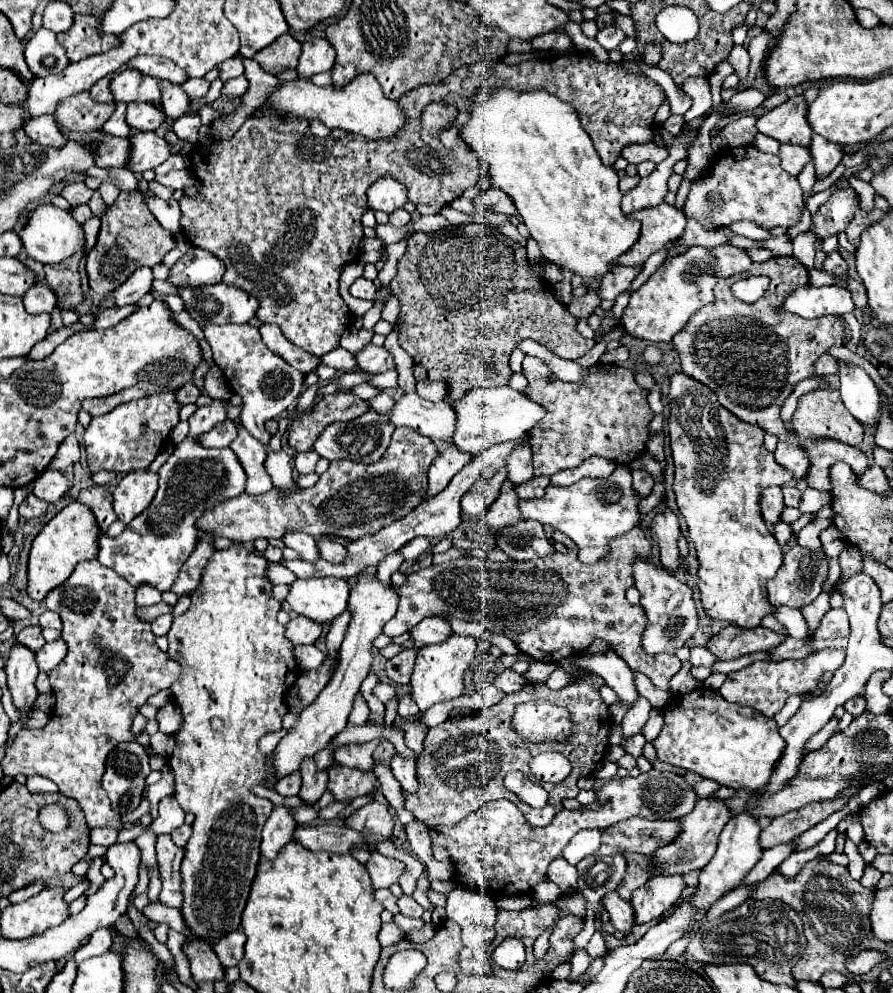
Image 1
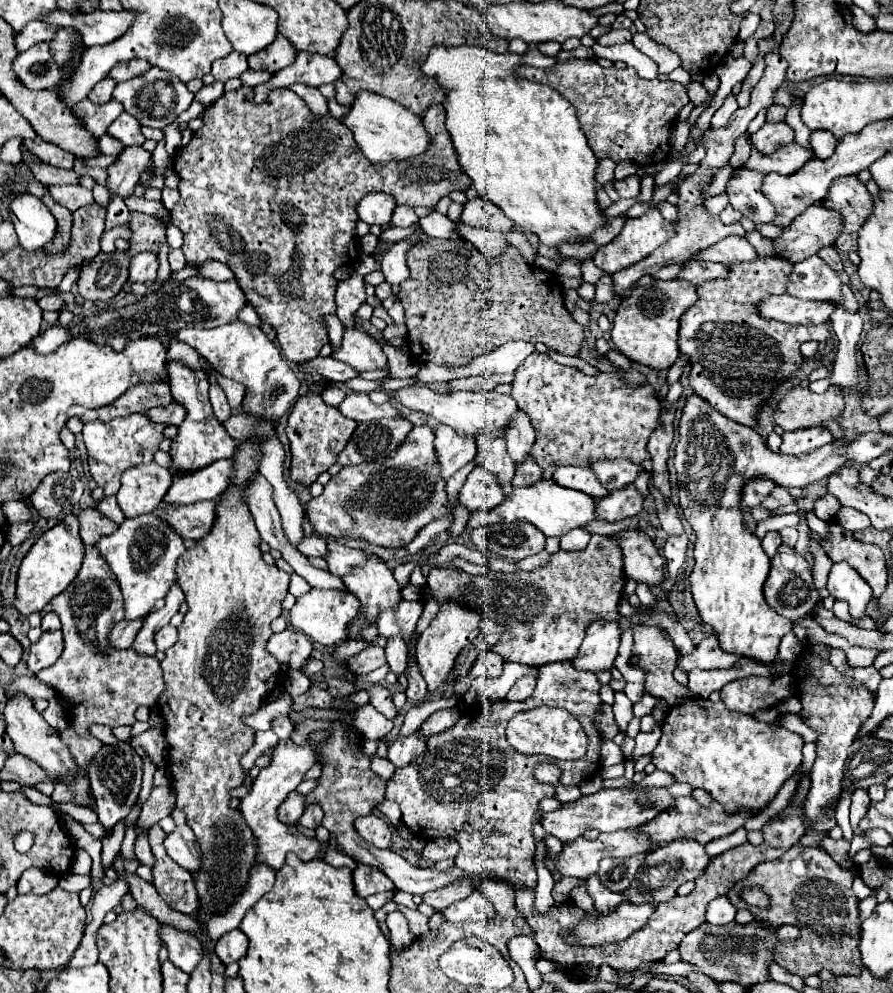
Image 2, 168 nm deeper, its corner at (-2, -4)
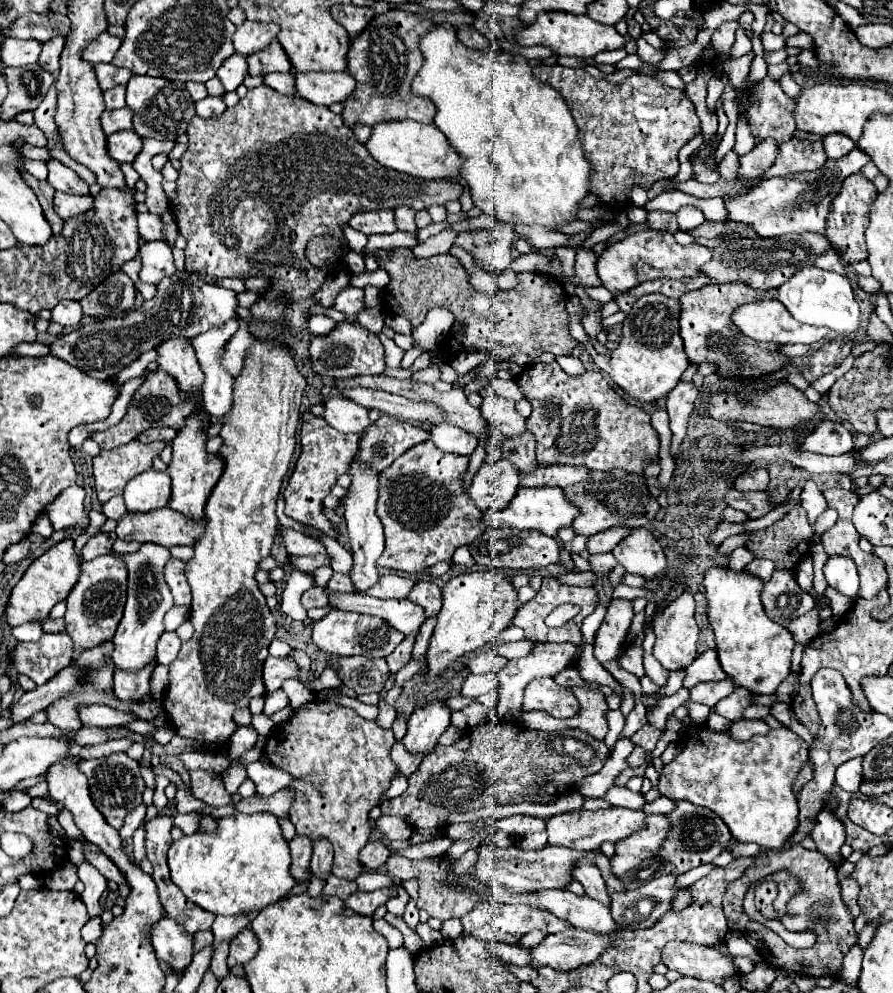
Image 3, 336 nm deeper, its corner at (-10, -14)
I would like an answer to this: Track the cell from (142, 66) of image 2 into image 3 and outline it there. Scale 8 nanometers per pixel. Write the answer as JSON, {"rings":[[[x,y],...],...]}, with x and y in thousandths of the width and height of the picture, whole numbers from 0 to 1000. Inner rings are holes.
{"rings":[[[124,63],[106,65],[104,69],[106,69],[106,76],[109,76],[109,82],[111,82],[113,92],[120,92],[122,88],[129,88],[131,84],[142,84],[149,78],[149,74],[144,69],[129,67]]]}

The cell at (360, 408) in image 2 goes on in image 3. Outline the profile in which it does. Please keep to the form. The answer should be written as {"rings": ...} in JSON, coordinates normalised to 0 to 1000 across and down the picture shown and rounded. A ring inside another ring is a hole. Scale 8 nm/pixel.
{"rings":[[[371,400],[366,404],[362,404],[364,414],[362,414],[362,422],[377,434],[382,436],[400,436],[404,438],[413,428],[413,414],[409,414],[406,410],[400,410],[398,406],[389,406],[389,402],[382,400]]]}

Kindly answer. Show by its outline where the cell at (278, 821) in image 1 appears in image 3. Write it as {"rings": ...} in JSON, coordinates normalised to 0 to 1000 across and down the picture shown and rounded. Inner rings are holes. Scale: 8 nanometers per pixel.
{"rings":[[[286,919],[283,921],[265,921],[265,923],[243,923],[236,934],[236,938],[241,942],[241,952],[245,948],[261,946],[268,938],[272,938],[281,930],[283,923],[286,923]]]}

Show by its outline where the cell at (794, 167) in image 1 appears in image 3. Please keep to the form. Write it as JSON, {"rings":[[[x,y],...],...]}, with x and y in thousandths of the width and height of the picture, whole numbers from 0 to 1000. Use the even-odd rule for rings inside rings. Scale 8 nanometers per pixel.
{"rings":[[[888,138],[879,144],[872,144],[872,156],[854,178],[879,178],[890,172],[915,172],[924,166],[924,162],[926,154],[919,142]]]}

